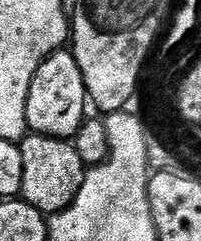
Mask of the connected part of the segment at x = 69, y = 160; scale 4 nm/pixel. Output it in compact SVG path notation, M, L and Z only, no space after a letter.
M29 133L20 142L23 151L23 187L21 197L40 213L61 213L77 198L83 187L87 167L79 159L79 151L72 140Z

